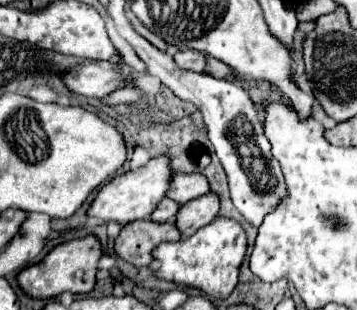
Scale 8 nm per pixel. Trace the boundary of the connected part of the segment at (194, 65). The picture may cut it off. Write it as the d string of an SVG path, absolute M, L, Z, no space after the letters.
M183 50L183 52L177 52L173 56L175 64L183 70L191 70L191 72L203 72L203 66L205 66L205 54L201 52L195 52L195 50Z

